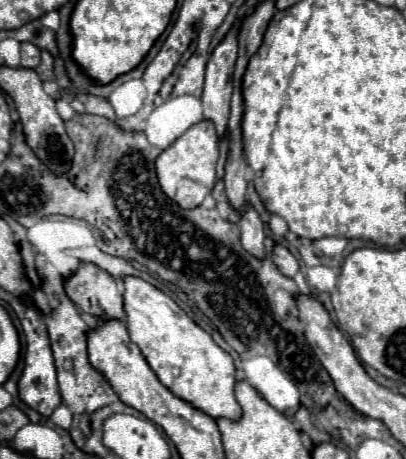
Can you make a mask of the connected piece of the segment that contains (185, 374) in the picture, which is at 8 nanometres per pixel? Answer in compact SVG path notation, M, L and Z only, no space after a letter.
M125 276L123 278L123 308L131 340L157 374L157 378L179 398L191 402L211 418L239 420L241 406L235 400L235 366L233 358L221 350L213 338L197 326L167 294L153 284Z

